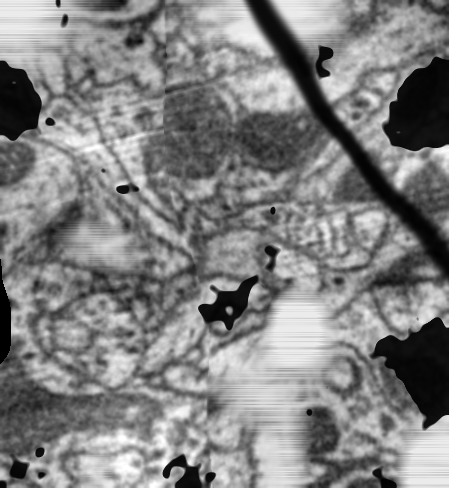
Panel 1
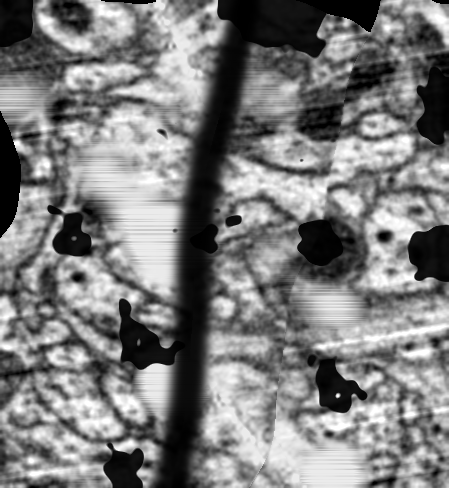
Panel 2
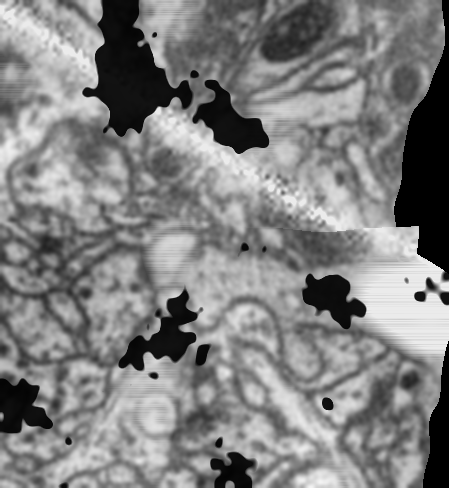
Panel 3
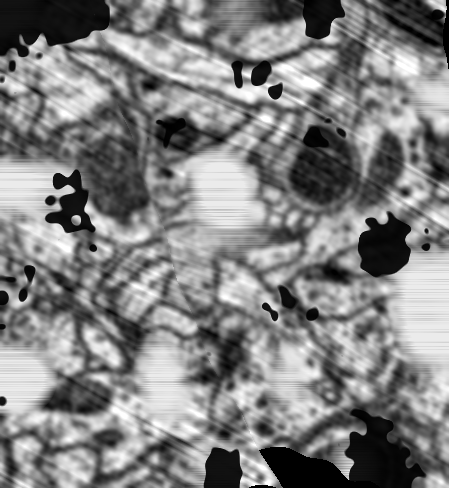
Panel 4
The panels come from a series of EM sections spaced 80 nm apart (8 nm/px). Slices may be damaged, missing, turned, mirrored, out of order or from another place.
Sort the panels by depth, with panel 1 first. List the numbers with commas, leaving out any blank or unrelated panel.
1, 4, 2, 3

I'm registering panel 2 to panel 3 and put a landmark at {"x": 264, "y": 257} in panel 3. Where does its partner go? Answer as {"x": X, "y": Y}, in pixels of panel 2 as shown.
{"x": 249, "y": 327}

